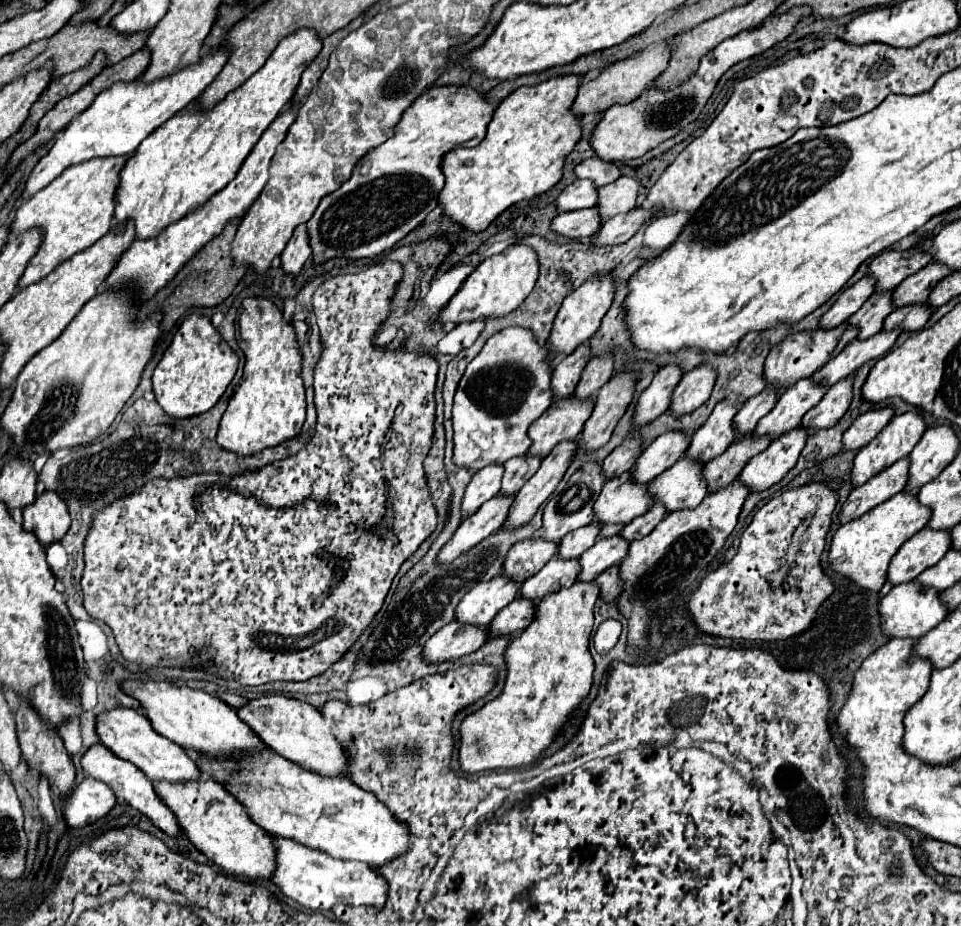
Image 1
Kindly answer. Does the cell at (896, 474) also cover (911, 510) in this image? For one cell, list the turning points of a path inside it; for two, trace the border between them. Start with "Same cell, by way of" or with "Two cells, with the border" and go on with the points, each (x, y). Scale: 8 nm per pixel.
Two cells, with the border (856, 520), (856, 518), (860, 518), (866, 512), (872, 511), (872, 508), (875, 508), (878, 504), (889, 500), (898, 492), (904, 491)

